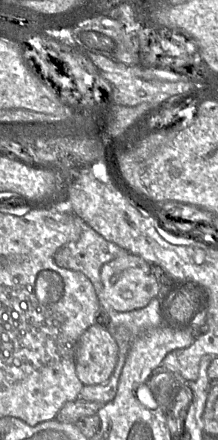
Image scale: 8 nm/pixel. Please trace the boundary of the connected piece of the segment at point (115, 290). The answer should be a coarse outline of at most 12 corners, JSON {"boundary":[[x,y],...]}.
{"boundary":[[125,253],[101,269],[110,308],[133,311],[158,297],[150,264]]}

